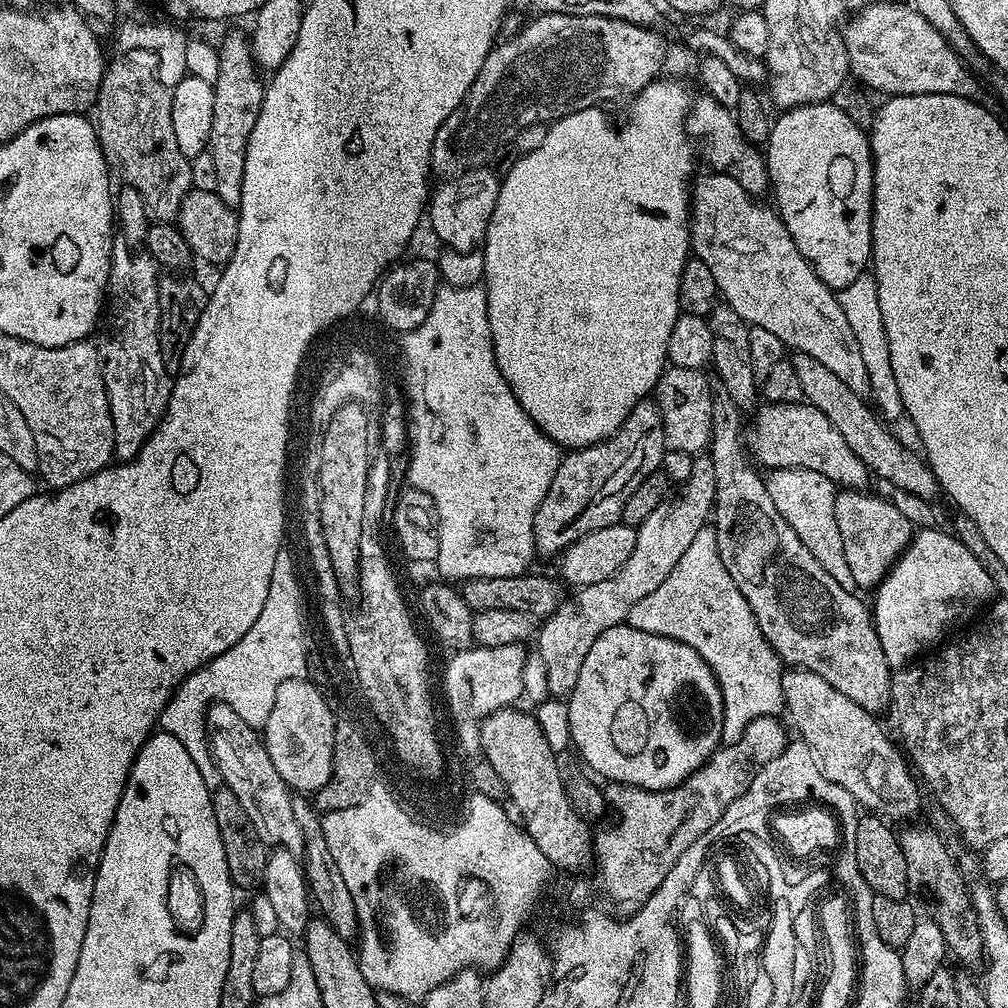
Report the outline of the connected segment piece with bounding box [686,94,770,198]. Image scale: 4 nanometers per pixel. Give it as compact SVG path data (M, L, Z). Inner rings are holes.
M707 94L701 96L697 104L695 101L691 105L686 125L689 137L698 145L699 155L700 152L704 155L705 162L709 164L707 167L711 171L724 172L725 175L734 178L734 182L738 182L742 190L746 190L754 198L760 198L760 195L763 192L767 193L770 188L765 153L744 137L735 115L729 109L723 108L717 100L713 100Z

